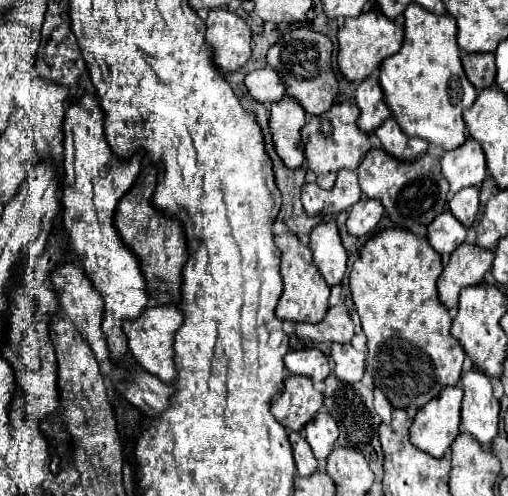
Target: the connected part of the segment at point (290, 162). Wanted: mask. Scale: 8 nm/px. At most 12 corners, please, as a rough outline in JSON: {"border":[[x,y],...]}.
{"border":[[293,97],[271,105],[273,143],[289,169],[305,161],[307,113]]}

